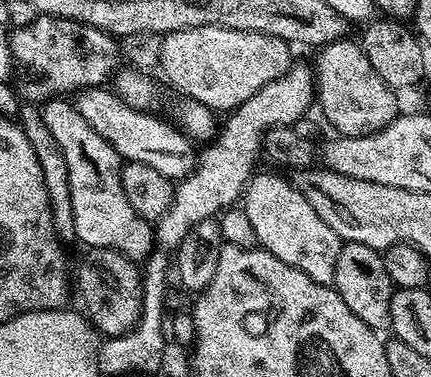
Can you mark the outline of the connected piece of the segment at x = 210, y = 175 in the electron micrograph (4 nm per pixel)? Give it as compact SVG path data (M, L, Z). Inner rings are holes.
M293 63L280 77L264 85L250 100L236 107L215 140L201 149L193 172L177 183L175 198L166 216L156 224L154 236L157 245L174 250L187 239L197 223L207 221L233 205L251 178L254 158L261 149L265 129L292 125L305 117L315 96L313 69L309 65Z

